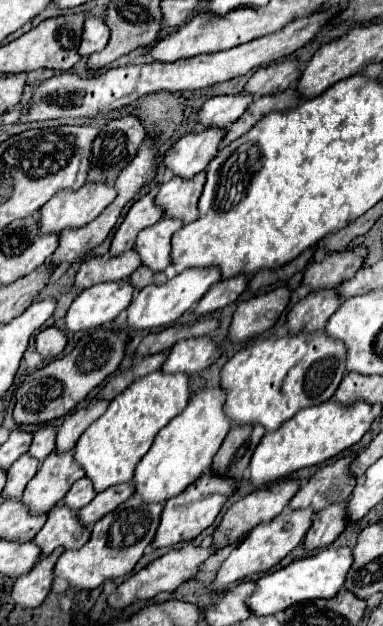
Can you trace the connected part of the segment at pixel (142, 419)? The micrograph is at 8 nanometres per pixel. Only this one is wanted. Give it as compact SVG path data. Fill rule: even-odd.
M163 370L151 372L135 380L125 392L111 400L107 412L95 420L75 444L75 460L85 468L97 492L109 486L131 482L135 466L149 452L157 432L183 408L191 398L189 376L169 374Z

